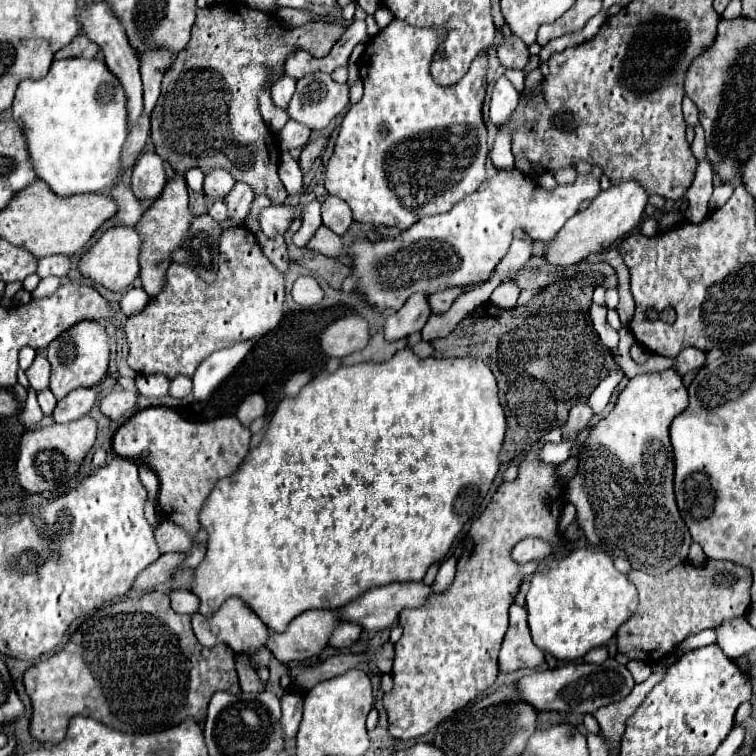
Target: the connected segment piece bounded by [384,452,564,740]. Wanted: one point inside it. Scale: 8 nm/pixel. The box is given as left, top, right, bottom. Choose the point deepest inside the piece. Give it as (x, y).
(448, 654)

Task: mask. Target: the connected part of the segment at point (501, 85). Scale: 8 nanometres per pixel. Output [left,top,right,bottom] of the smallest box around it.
[490,76,520,126]

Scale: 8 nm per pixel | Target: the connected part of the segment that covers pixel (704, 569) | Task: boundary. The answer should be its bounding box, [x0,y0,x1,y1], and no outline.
[616,560,752,664]

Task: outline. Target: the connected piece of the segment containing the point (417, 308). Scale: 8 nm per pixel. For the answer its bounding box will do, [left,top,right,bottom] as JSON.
[384,294,430,342]

